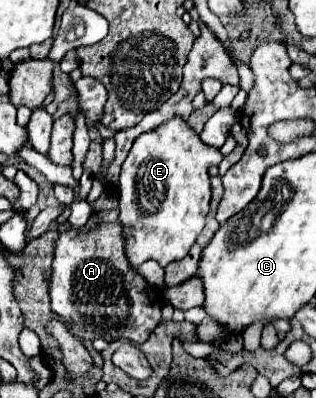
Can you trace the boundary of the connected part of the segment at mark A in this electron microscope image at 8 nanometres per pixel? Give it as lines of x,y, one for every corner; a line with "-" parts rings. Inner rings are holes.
118,209
94,211
84,227
58,225
50,275
50,305
58,317
78,327
78,333
72,333
78,339
94,341
102,337
104,341
114,341
114,337
126,337
130,341
146,341
156,329
160,323
160,299
134,273
122,253

